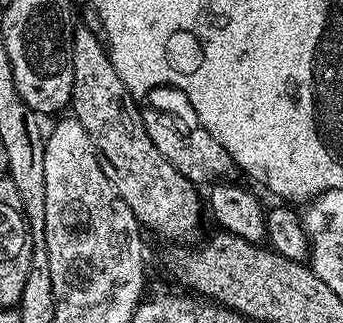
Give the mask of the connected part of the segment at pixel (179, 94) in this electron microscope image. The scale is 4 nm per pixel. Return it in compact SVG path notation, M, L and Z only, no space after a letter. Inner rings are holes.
M159 85L147 94L144 101L141 118L147 135L151 143L159 147L159 155L163 155L163 159L167 159L167 163L171 163L171 167L175 167L179 175L198 187L209 187L238 176L239 170L231 155L227 155L225 148L211 136L211 131L195 124L195 105L183 91L172 89L170 85Z

